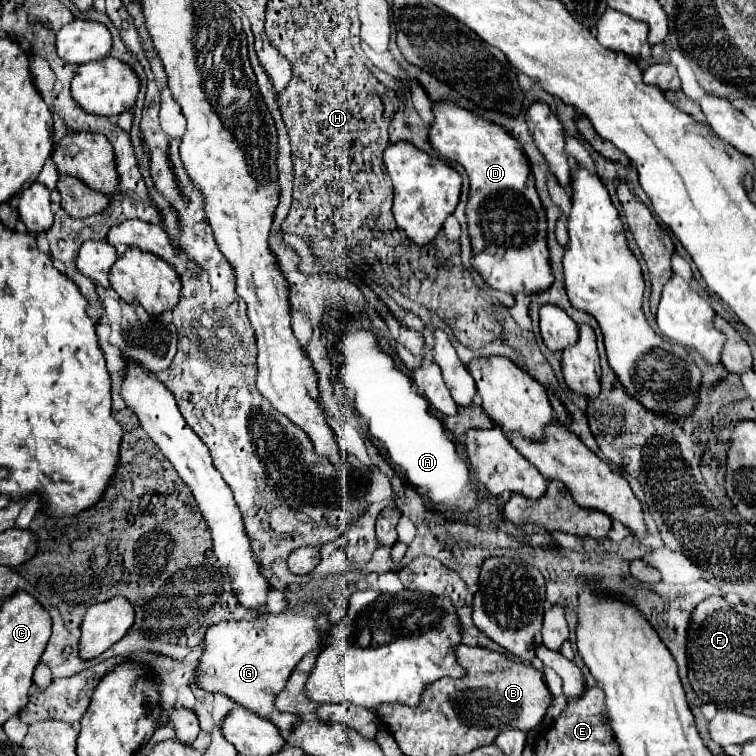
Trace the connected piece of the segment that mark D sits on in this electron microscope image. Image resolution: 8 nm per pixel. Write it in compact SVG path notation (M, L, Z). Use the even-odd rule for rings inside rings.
M437 102L435 108L435 122L431 126L431 146L447 160L459 162L467 176L469 176L469 200L467 200L467 228L473 246L473 268L481 274L483 282L507 294L527 294L545 292L553 284L553 272L549 264L549 250L547 250L547 216L545 208L535 190L535 178L531 176L529 162L521 150L521 144L509 136L501 126L491 124L469 110L459 108L453 102Z

